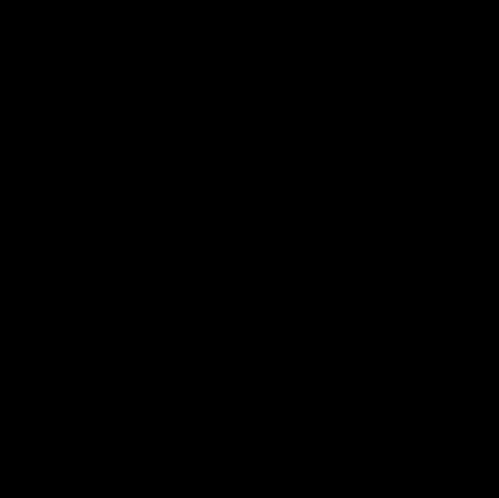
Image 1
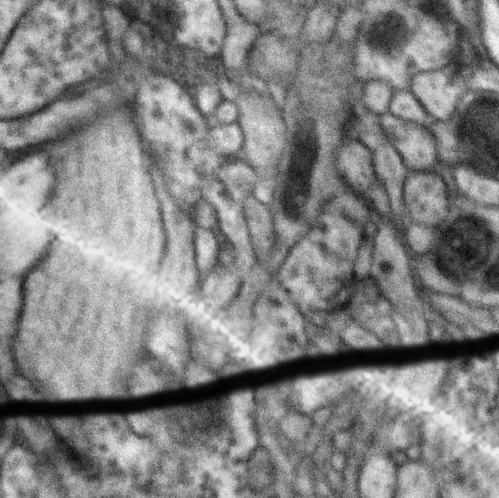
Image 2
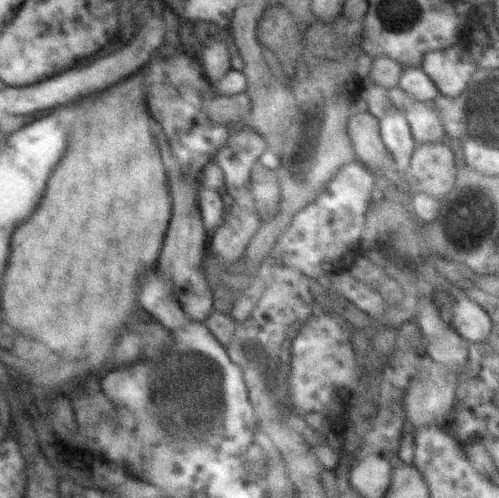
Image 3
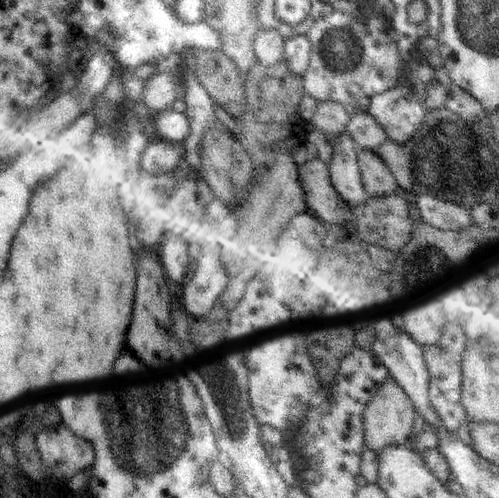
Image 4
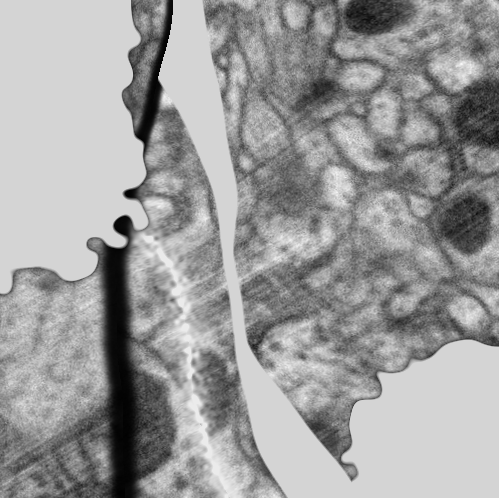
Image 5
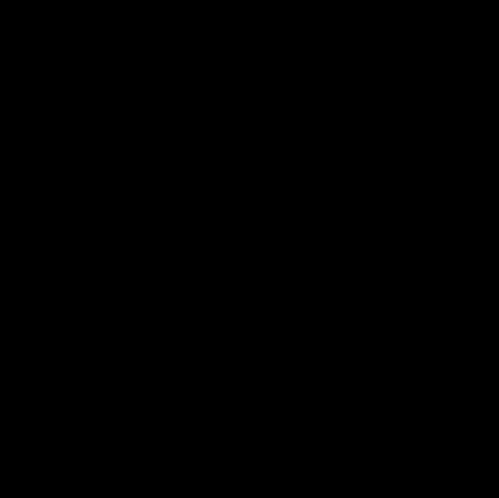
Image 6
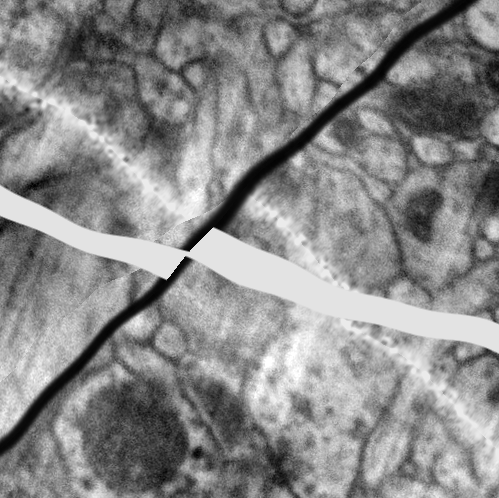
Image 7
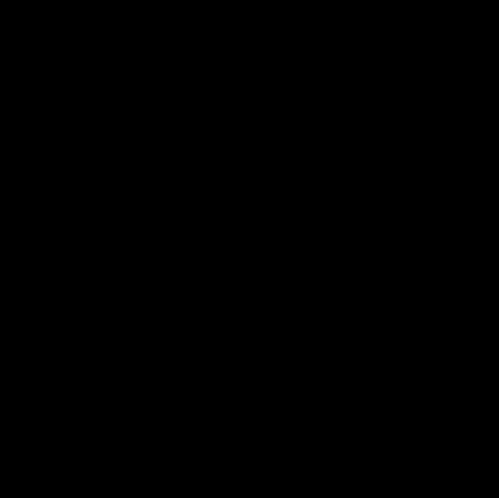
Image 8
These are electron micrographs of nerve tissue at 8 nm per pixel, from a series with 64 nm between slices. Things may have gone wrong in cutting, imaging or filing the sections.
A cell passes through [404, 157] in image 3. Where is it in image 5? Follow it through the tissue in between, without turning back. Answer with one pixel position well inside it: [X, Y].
[387, 108]

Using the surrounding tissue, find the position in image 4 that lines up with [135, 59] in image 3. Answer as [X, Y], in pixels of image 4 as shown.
[78, 105]

